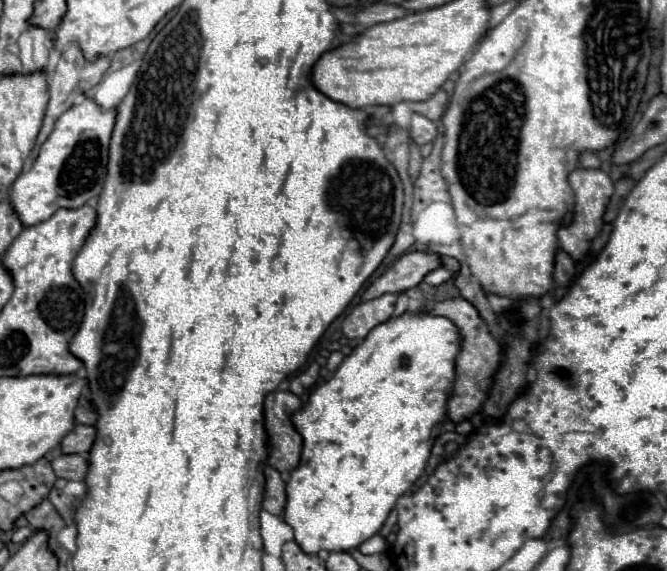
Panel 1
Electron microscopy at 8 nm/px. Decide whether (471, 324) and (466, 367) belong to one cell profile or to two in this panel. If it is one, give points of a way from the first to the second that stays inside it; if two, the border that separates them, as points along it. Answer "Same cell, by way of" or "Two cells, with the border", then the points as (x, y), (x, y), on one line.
Same cell, by way of (473, 350), (474, 366)

